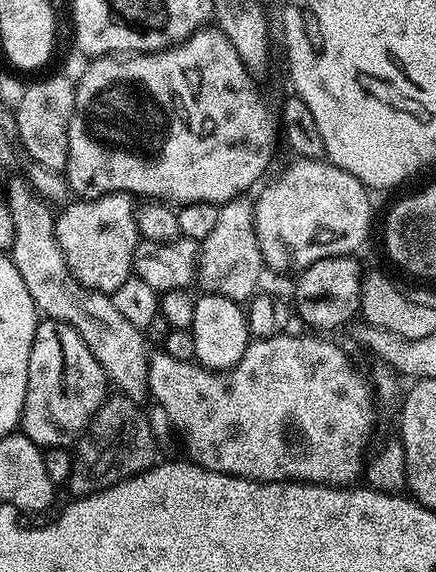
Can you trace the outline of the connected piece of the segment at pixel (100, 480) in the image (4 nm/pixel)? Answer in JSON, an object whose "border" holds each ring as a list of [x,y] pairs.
{"border":[[[107,395],[100,410],[90,419],[88,431],[73,445],[74,461],[68,485],[71,497],[91,496],[154,467],[154,432],[149,418],[138,408],[141,407],[126,396]]]}

